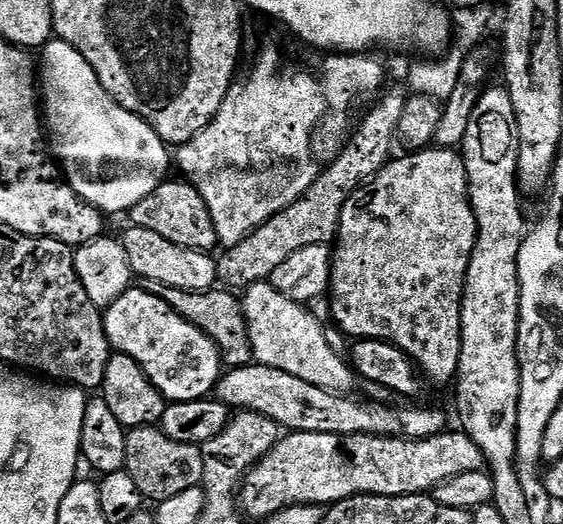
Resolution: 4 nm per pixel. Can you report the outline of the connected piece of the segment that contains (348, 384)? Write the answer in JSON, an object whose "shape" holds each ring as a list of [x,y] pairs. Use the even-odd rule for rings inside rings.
{"shape":[[[269,281],[245,288],[241,301],[257,362],[272,369],[284,369],[284,373],[292,373],[292,377],[300,377],[300,381],[308,381],[308,385],[316,385],[337,395],[353,392],[356,380],[353,366],[334,352],[333,345],[326,340],[317,317],[310,309],[281,295]]]}

